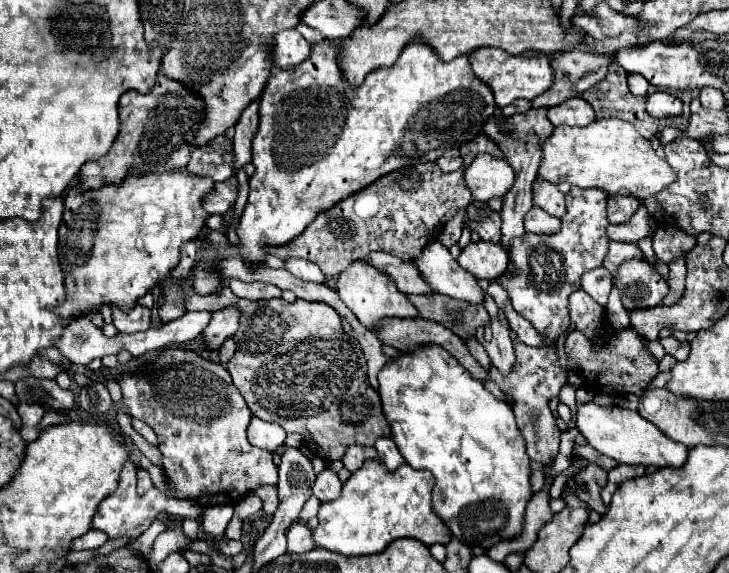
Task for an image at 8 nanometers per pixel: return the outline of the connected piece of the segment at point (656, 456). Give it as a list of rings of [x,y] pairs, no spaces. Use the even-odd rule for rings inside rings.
[[[577,403],[577,429],[585,435],[587,443],[595,447],[599,453],[615,459],[617,463],[627,465],[653,465],[653,467],[681,467],[687,461],[691,451],[689,445],[681,445],[671,441],[661,433],[651,421],[643,419],[637,411],[629,411],[623,407],[599,407],[595,403]]]

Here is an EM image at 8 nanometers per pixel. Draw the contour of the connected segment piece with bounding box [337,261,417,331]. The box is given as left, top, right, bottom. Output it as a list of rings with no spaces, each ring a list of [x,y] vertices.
[[[355,261],[353,265],[349,265],[349,269],[345,269],[339,275],[337,293],[339,293],[339,299],[355,313],[359,323],[365,325],[367,329],[373,329],[373,331],[381,325],[381,321],[385,317],[401,317],[401,319],[417,317],[417,309],[405,297],[405,293],[401,293],[387,275],[379,273],[377,269],[361,263],[361,261]]]

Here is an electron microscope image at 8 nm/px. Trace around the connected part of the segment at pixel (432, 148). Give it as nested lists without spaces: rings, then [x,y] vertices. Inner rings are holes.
[[[323,39],[323,41],[311,45],[311,55],[301,65],[295,65],[295,67],[289,67],[289,69],[281,69],[281,67],[271,69],[269,81],[267,81],[267,85],[263,89],[263,95],[261,95],[259,131],[257,131],[257,135],[253,139],[253,161],[251,163],[255,165],[255,173],[249,179],[249,201],[247,201],[247,207],[245,207],[245,211],[243,211],[241,219],[239,219],[239,225],[237,225],[237,235],[241,239],[239,251],[241,251],[241,255],[243,255],[243,259],[247,263],[265,261],[263,245],[283,245],[283,243],[291,241],[293,237],[301,235],[301,231],[305,231],[305,227],[313,221],[313,217],[319,211],[325,211],[331,205],[335,205],[337,201],[349,197],[351,193],[357,193],[361,189],[365,189],[377,177],[383,177],[383,175],[387,175],[387,173],[391,173],[395,169],[409,167],[409,165],[415,165],[415,163],[437,161],[447,149],[453,149],[453,147],[459,147],[461,143],[471,141],[473,137],[477,137],[477,133],[481,133],[485,121],[489,117],[493,117],[495,111],[497,111],[493,91],[489,89],[489,85],[485,85],[485,81],[475,77],[475,73],[471,69],[469,55],[461,55],[461,57],[457,57],[453,61],[441,61],[441,57],[437,57],[435,49],[431,45],[427,45],[425,41],[421,41],[421,39],[409,41],[409,45],[405,45],[405,49],[401,51],[401,55],[395,61],[395,65],[381,67],[377,71],[367,73],[363,85],[357,85],[357,87],[349,85],[347,77],[343,77],[343,69],[339,67],[339,59],[341,59],[341,47],[337,43],[333,43],[333,41],[329,41],[329,39]]]

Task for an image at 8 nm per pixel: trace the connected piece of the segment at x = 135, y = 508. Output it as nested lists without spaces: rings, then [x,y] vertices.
[[[127,463],[121,471],[121,481],[119,481],[119,491],[109,495],[107,499],[101,501],[95,517],[93,517],[93,523],[91,523],[91,529],[97,529],[97,531],[103,531],[107,533],[111,539],[115,537],[139,537],[145,529],[149,529],[151,521],[161,515],[161,513],[171,513],[171,515],[179,515],[179,517],[187,517],[187,519],[197,519],[199,513],[201,513],[201,507],[189,499],[169,499],[165,497],[163,493],[159,493],[157,489],[151,489],[149,493],[145,493],[143,497],[137,495],[135,491],[135,473],[137,473],[137,467],[135,463]]]

